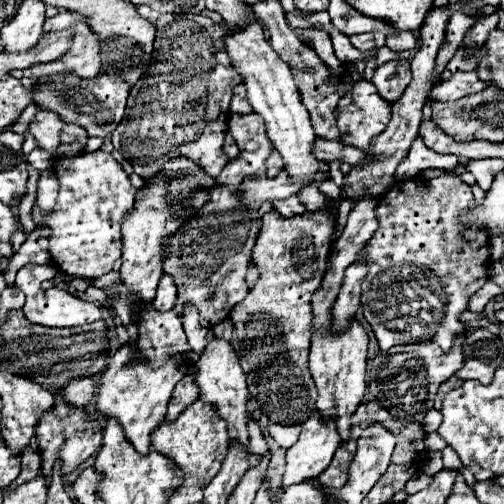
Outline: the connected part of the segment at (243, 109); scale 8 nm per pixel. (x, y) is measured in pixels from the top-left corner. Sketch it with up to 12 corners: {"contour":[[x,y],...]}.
{"contour":[[235,94],[231,100],[231,112],[247,114],[251,106],[245,94]]}

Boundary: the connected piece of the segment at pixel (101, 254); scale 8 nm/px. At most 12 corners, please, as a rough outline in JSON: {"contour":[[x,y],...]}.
{"contour":[[103,150],[57,158],[51,260],[95,280],[121,258],[135,188]]}

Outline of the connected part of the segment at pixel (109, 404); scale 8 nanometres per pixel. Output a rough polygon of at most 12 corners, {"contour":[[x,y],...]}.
{"contour":[[125,344],[101,376],[97,408],[147,454],[183,356],[153,368]]}

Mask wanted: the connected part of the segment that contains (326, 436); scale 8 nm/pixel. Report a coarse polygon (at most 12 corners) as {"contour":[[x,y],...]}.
{"contour":[[319,412],[287,450],[281,486],[319,476],[341,436]]}

